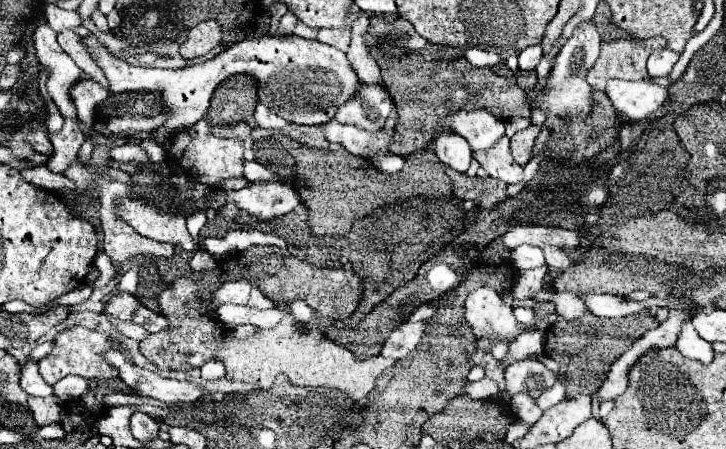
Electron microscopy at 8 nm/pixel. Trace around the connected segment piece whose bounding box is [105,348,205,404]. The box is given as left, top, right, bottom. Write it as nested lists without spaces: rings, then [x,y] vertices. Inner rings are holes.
[[[109,348],[105,352],[105,360],[117,368],[119,378],[139,396],[149,396],[157,398],[161,402],[195,402],[201,398],[205,392],[203,388],[191,384],[191,382],[181,382],[173,378],[163,378],[155,372],[149,372],[125,358],[125,354],[117,348]]]

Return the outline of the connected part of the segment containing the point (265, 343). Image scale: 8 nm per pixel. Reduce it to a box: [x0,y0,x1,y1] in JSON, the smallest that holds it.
[139,278,429,402]

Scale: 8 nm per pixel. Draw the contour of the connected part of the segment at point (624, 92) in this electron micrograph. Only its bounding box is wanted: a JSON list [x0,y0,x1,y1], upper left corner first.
[605,80,669,120]

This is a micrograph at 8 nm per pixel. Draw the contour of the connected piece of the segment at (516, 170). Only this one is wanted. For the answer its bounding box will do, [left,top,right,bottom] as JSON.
[473,136,523,184]

